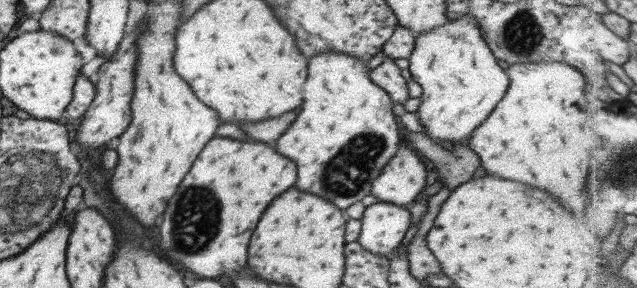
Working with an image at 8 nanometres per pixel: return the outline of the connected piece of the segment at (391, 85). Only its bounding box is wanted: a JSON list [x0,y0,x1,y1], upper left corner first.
[369,57,409,106]

